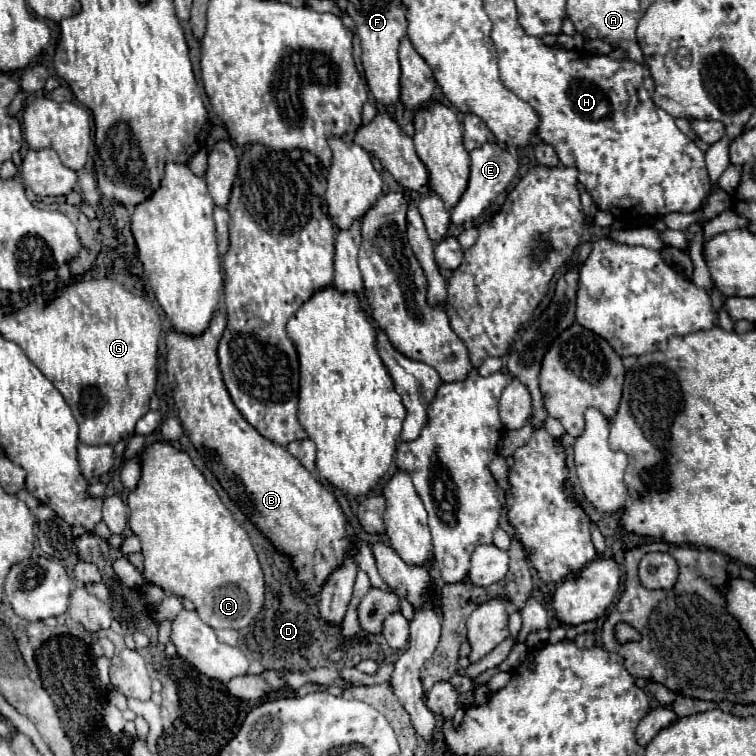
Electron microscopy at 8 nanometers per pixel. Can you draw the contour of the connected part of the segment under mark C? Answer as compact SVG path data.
M152 443L142 457L144 477L140 477L140 485L128 495L128 525L142 541L144 577L166 593L190 599L196 605L200 619L214 629L248 627L264 605L264 575L248 533L236 523L234 515L224 507L214 487L206 483L204 475L186 453L176 451L166 443Z

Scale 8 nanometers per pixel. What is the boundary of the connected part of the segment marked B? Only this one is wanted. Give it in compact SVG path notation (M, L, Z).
M214 313L210 327L202 335L186 335L174 329L166 335L166 371L174 389L180 423L208 469L218 477L234 503L244 509L242 513L258 525L276 549L292 557L298 579L306 583L310 593L318 593L352 545L344 513L328 487L320 485L286 447L264 439L234 407L216 357L216 347L224 329L226 315Z

